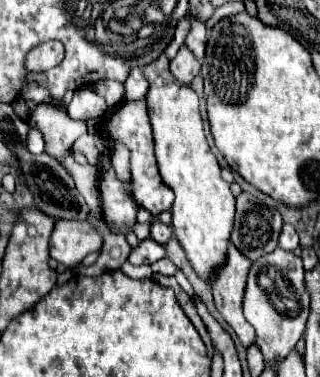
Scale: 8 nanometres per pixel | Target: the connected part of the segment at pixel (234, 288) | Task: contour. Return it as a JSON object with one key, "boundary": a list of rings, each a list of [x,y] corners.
{"boundary":[[[229,241],[227,261],[223,261],[223,269],[215,273],[215,281],[211,281],[211,289],[213,289],[213,297],[219,313],[235,329],[235,333],[239,335],[245,347],[249,347],[255,341],[255,329],[247,323],[241,309],[249,267],[251,267],[251,261],[243,257]]]}

